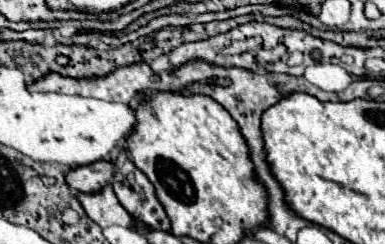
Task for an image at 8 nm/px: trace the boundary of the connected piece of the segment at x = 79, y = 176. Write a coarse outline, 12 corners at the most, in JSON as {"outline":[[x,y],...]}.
{"outline":[[113,162],[71,170],[67,184],[83,194],[97,194],[111,184]]}

